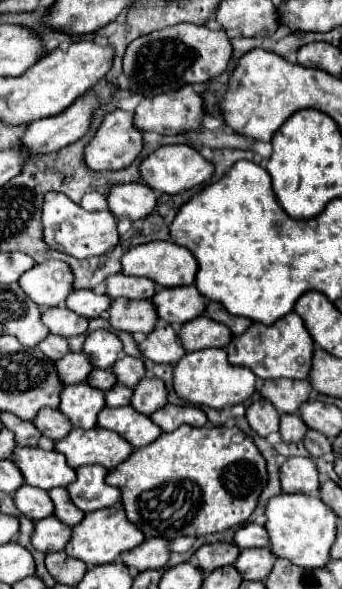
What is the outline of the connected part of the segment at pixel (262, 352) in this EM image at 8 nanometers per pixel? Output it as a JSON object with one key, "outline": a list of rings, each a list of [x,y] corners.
{"outline":[[[296,311],[284,315],[284,319],[278,319],[274,325],[264,323],[252,323],[242,335],[234,337],[228,347],[228,361],[232,365],[244,365],[254,371],[260,379],[278,379],[278,377],[290,377],[290,379],[308,379],[312,369],[312,355],[314,355],[314,343],[308,335],[308,329],[304,327],[300,315]]]}

